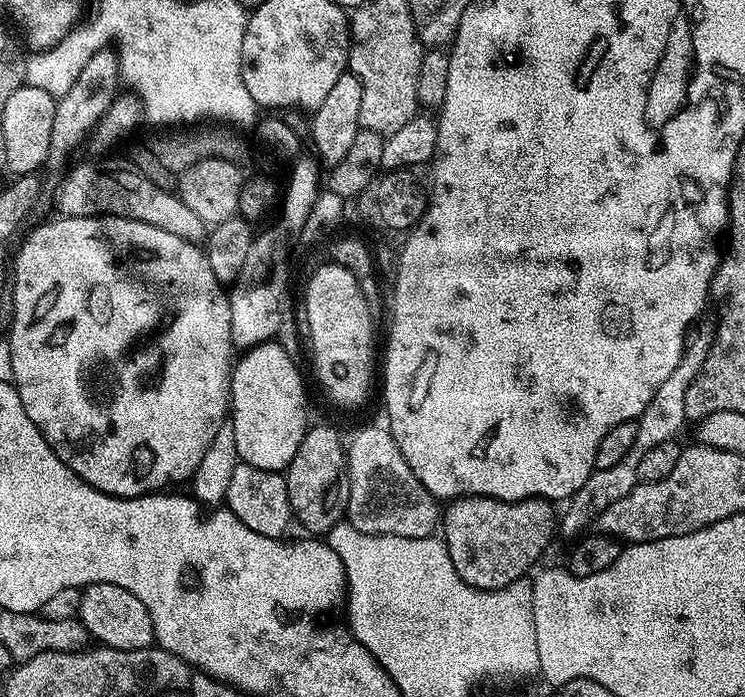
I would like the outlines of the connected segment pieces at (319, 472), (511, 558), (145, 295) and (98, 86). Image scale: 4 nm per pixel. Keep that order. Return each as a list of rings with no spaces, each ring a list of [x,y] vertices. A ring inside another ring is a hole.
[[[328,424],[309,427],[302,438],[302,446],[298,446],[298,454],[290,462],[286,470],[290,506],[295,523],[301,524],[308,534],[327,534],[333,526],[345,519],[348,511],[348,454],[345,437],[340,437]]]
[[[462,496],[458,500],[453,500],[443,509],[442,512],[442,539],[444,545],[448,548],[450,554],[450,562],[454,566],[454,570],[458,574],[458,578],[462,578],[462,582],[466,582],[470,586],[474,586],[478,590],[498,590],[505,588],[515,582],[515,580],[523,580],[529,574],[528,571],[536,564],[536,559],[543,554],[548,548],[548,543],[555,537],[558,532],[558,512],[555,512],[553,505],[549,501],[541,500],[495,500],[489,496]]]
[[[65,216],[55,219],[49,224],[38,225],[36,232],[30,233],[28,240],[21,242],[20,265],[17,268],[15,265],[10,276],[10,293],[12,292],[12,341],[8,344],[9,350],[12,351],[12,376],[10,375],[10,380],[11,383],[15,384],[16,392],[22,398],[22,406],[26,406],[26,414],[30,414],[34,426],[38,426],[38,430],[44,435],[46,442],[54,450],[54,454],[58,454],[58,458],[62,458],[62,462],[66,466],[70,466],[70,470],[74,470],[74,474],[78,474],[87,484],[94,486],[99,492],[105,492],[111,496],[147,496],[157,490],[167,489],[164,488],[167,484],[176,484],[179,480],[187,481],[198,470],[199,462],[205,457],[206,450],[213,442],[218,428],[230,416],[234,347],[230,332],[229,293],[226,291],[225,285],[220,284],[218,278],[214,278],[214,270],[210,270],[207,251],[200,244],[186,242],[182,238],[170,234],[167,230],[158,230],[158,226],[150,226],[146,222],[138,222],[137,220],[127,220],[121,216]]]
[[[102,46],[98,51],[89,55],[86,66],[82,66],[82,74],[74,78],[74,86],[66,90],[56,101],[54,110],[54,127],[50,133],[51,159],[64,160],[68,152],[72,152],[80,143],[87,141],[91,137],[93,128],[102,118],[112,101],[118,95],[121,87],[120,60],[116,57],[115,51],[111,47]]]

